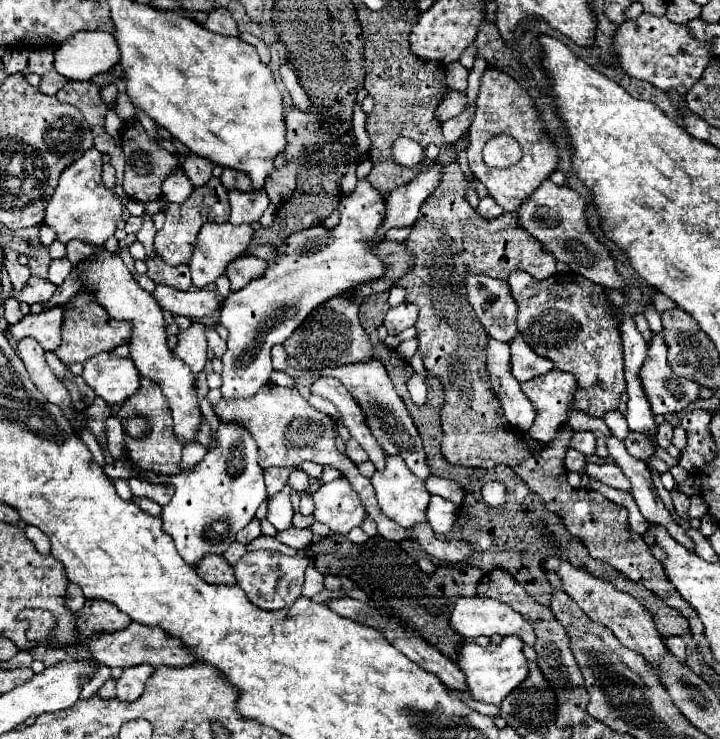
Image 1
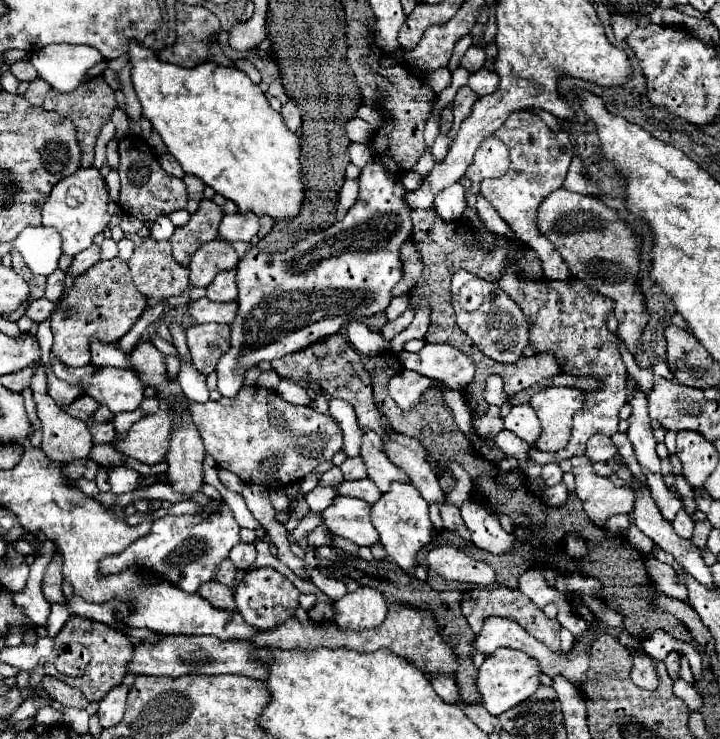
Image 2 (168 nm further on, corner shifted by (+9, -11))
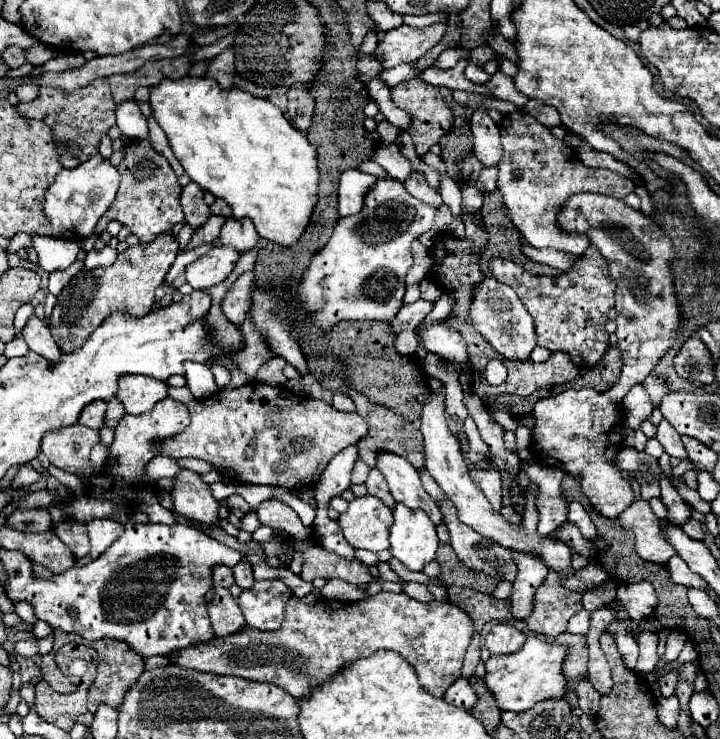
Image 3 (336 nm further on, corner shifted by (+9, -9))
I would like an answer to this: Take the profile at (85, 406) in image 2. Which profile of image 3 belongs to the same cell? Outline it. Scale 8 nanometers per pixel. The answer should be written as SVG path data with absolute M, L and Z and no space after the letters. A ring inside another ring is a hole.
M92 401L86 405L86 409L80 413L78 421L86 427L92 429L102 429L104 427L104 413L106 413L106 403L104 401Z

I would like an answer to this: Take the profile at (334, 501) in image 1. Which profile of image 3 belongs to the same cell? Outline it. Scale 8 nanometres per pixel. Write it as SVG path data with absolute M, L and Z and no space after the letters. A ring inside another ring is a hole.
M364 495L354 497L348 503L348 511L338 517L338 525L342 527L344 539L356 547L366 551L384 551L390 547L388 527L392 523L390 507L386 507L378 497Z

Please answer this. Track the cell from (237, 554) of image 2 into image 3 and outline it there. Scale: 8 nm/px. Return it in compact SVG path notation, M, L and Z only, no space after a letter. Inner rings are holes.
M246 559L238 561L238 565L234 565L232 569L234 569L234 577L236 577L236 583L238 583L242 589L248 589L248 587L254 583L252 565L250 565Z

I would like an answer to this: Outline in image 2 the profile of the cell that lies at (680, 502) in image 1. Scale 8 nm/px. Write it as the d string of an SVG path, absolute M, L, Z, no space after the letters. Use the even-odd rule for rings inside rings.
M680 511L674 519L674 529L680 537L686 537L686 539L692 539L692 533L694 533L694 521L692 517L686 513L686 511Z

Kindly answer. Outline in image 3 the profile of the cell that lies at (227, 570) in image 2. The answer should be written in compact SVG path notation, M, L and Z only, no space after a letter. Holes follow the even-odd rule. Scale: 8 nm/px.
M220 565L214 569L214 585L222 585L226 589L230 589L234 585L234 575L232 575L232 569L226 567L226 565Z

